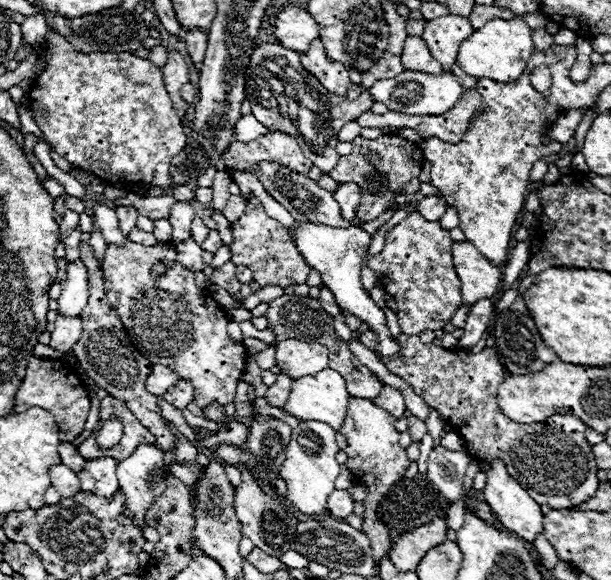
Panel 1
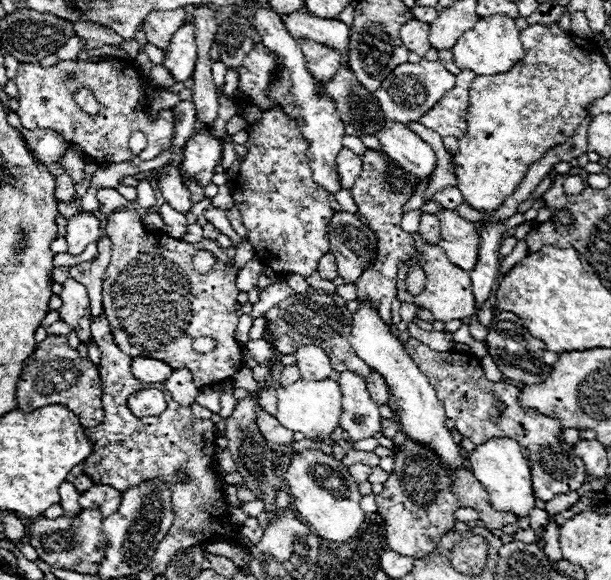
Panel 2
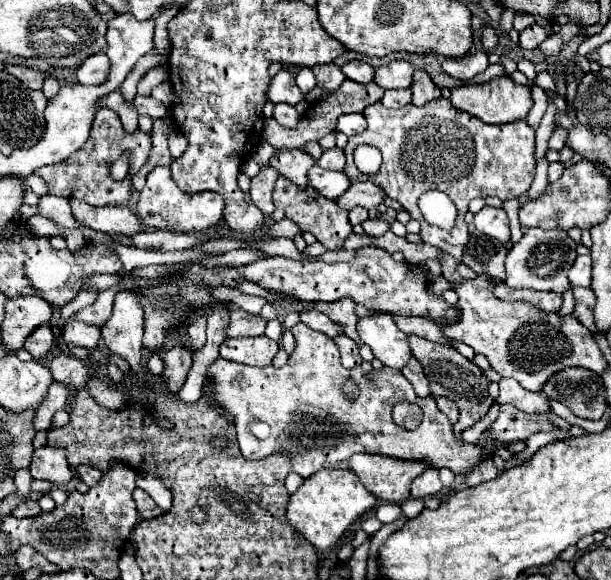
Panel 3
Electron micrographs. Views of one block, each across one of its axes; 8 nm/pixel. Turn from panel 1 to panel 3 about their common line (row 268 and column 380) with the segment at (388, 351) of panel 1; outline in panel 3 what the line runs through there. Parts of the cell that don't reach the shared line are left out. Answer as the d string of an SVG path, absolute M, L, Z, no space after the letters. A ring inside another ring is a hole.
M380 314L374 318L360 318L358 334L366 346L372 348L374 356L390 368L402 370L412 358L408 336L398 330L390 314Z

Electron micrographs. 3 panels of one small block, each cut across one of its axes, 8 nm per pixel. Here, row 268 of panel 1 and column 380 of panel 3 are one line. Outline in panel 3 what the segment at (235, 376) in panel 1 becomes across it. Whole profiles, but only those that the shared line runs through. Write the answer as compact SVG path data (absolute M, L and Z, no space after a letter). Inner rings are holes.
M446 98L426 102L424 106L408 104L396 110L384 108L378 102L368 106L362 114L368 126L362 134L348 140L344 174L350 182L370 180L380 186L386 196L396 200L414 220L422 224L420 236L424 242L446 250L456 260L462 260L462 252L468 242L468 228L464 222L468 202L478 196L496 196L500 200L520 198L528 192L534 180L534 130L524 120L500 126L484 124L462 110L456 110ZM358 144L376 146L382 152L382 166L376 174L362 174L356 168L352 152ZM432 188L442 190L458 208L456 224L450 232L430 226L418 208L420 194Z

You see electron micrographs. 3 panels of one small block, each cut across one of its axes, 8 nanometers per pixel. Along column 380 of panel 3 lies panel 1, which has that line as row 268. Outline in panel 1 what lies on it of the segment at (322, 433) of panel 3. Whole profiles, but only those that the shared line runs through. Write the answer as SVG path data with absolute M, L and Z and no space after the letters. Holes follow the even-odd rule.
M412 212L386 234L386 244L380 254L368 260L380 288L394 296L396 316L402 332L420 334L422 330L440 330L452 320L454 312L464 304L460 278L452 264L452 238L438 222L426 222L418 212Z

